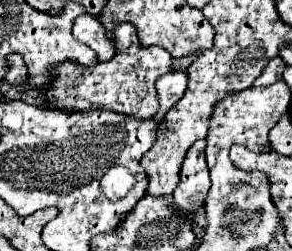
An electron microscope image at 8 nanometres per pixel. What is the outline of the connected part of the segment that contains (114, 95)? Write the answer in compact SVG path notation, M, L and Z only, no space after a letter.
M121 23L115 29L115 43L117 53L105 63L85 67L77 65L77 61L61 61L61 65L53 69L51 79L47 83L53 85L53 93L49 93L49 109L59 109L67 113L103 109L121 115L131 115L139 121L151 119L159 109L155 81L173 69L171 55L165 49L149 49L139 45L137 29L127 23Z

